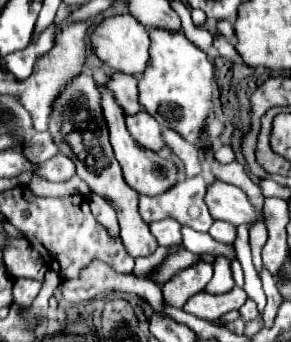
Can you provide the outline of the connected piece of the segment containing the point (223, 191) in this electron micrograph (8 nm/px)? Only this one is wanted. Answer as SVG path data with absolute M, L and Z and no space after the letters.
M221 181L209 183L205 193L205 203L213 219L229 221L235 227L241 223L263 221L263 213L257 213L251 207L247 195L235 185L227 185Z

